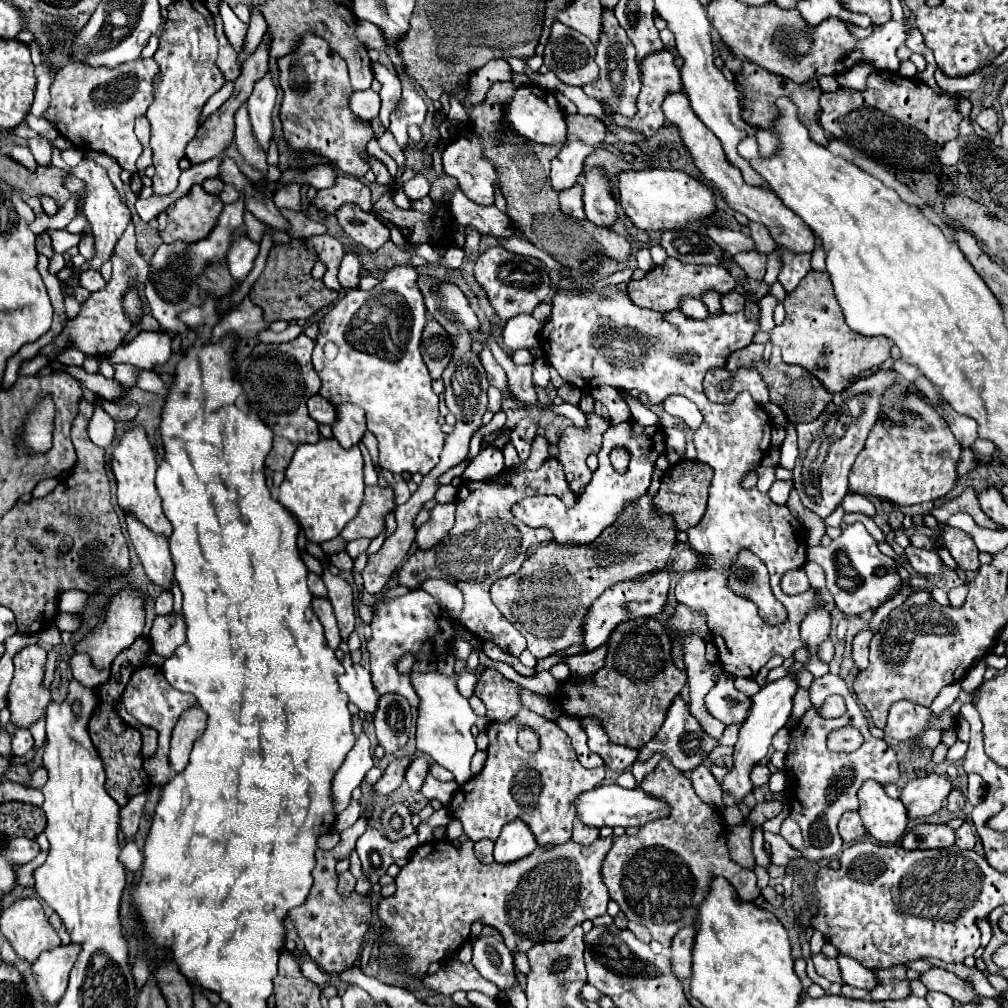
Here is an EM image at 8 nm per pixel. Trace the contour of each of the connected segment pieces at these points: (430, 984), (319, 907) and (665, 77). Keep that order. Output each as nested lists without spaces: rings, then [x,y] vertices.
[[[454,958],[444,962],[434,976],[426,976],[422,982],[426,988],[430,988],[438,994],[444,994],[444,996],[452,996],[458,990],[464,990],[464,992],[478,990],[492,998],[496,998],[496,994],[498,994],[496,984],[484,980],[472,964],[462,964]]]
[[[358,818],[358,822],[354,826],[350,826],[348,830],[344,830],[340,834],[340,842],[334,850],[316,850],[316,866],[312,870],[314,876],[314,884],[310,890],[310,896],[306,898],[306,902],[298,908],[294,908],[288,918],[292,920],[300,940],[304,942],[306,952],[310,954],[310,958],[324,970],[324,972],[342,972],[350,966],[356,964],[360,952],[362,952],[362,944],[364,944],[364,936],[370,932],[370,918],[372,918],[372,892],[368,894],[358,894],[356,890],[350,896],[340,896],[338,888],[336,888],[336,880],[338,874],[334,870],[334,866],[338,864],[338,860],[344,860],[350,856],[350,852],[356,846],[356,840],[360,838],[360,834],[366,832],[366,818]]]
[[[666,48],[660,50],[660,52],[652,52],[652,56],[644,56],[644,60],[640,62],[640,72],[642,72],[642,92],[640,92],[640,100],[636,102],[638,112],[636,112],[634,118],[624,118],[624,116],[616,114],[616,110],[614,110],[610,104],[602,102],[602,108],[604,108],[604,112],[612,118],[612,124],[614,124],[614,126],[628,128],[628,130],[632,130],[632,132],[636,132],[636,134],[642,134],[644,138],[650,138],[650,136],[654,136],[654,134],[658,132],[660,126],[666,124],[666,118],[664,118],[662,108],[660,108],[660,106],[662,106],[662,100],[664,100],[664,96],[666,96],[668,92],[676,92],[676,90],[682,88],[680,72],[678,72],[674,60],[676,60],[674,54],[672,54],[670,50],[666,50]]]

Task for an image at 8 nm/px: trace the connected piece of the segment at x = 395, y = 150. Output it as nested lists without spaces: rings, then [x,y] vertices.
[[[386,130],[380,138],[378,138],[378,142],[380,142],[380,146],[382,146],[382,150],[386,150],[392,158],[394,158],[394,162],[398,164],[398,166],[404,166],[404,154],[402,154],[402,148],[394,142],[394,136],[392,136],[392,132],[390,130]]]

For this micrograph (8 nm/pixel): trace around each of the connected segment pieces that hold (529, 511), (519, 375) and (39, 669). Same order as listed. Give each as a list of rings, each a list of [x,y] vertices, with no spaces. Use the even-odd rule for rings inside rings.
[[[622,422],[618,426],[610,426],[604,434],[602,448],[598,452],[598,468],[592,474],[590,484],[584,488],[580,498],[576,500],[574,508],[564,508],[564,504],[556,496],[532,496],[524,498],[514,504],[512,514],[524,524],[532,528],[546,526],[554,532],[554,540],[558,546],[568,548],[568,546],[584,546],[588,542],[594,542],[604,528],[608,528],[614,520],[616,514],[624,508],[626,502],[636,500],[638,496],[648,492],[650,486],[650,476],[654,470],[654,462],[660,454],[664,454],[664,432],[662,428],[644,428],[638,426],[636,422]],[[614,448],[624,448],[630,454],[630,466],[624,474],[618,474],[610,462],[610,452]]]
[[[494,332],[488,336],[488,346],[496,358],[496,362],[504,368],[508,376],[506,390],[502,390],[502,402],[506,400],[520,400],[520,402],[538,402],[536,390],[532,386],[532,366],[516,366],[508,354],[498,346]]]
[[[38,644],[24,646],[14,656],[14,678],[8,692],[8,708],[12,712],[10,722],[18,728],[28,728],[32,722],[44,718],[44,710],[50,704],[48,692],[40,690],[44,662],[46,650]]]

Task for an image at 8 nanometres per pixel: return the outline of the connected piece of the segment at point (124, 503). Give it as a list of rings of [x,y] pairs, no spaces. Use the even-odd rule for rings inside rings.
[[[134,426],[130,430],[126,430],[120,438],[120,442],[116,444],[114,452],[112,452],[112,460],[110,460],[114,478],[116,478],[116,488],[118,488],[118,504],[124,512],[132,512],[142,524],[146,524],[150,530],[164,534],[166,538],[170,538],[172,534],[172,524],[170,520],[164,516],[162,510],[162,500],[160,494],[156,490],[154,478],[156,478],[156,448],[150,442],[144,426]]]

